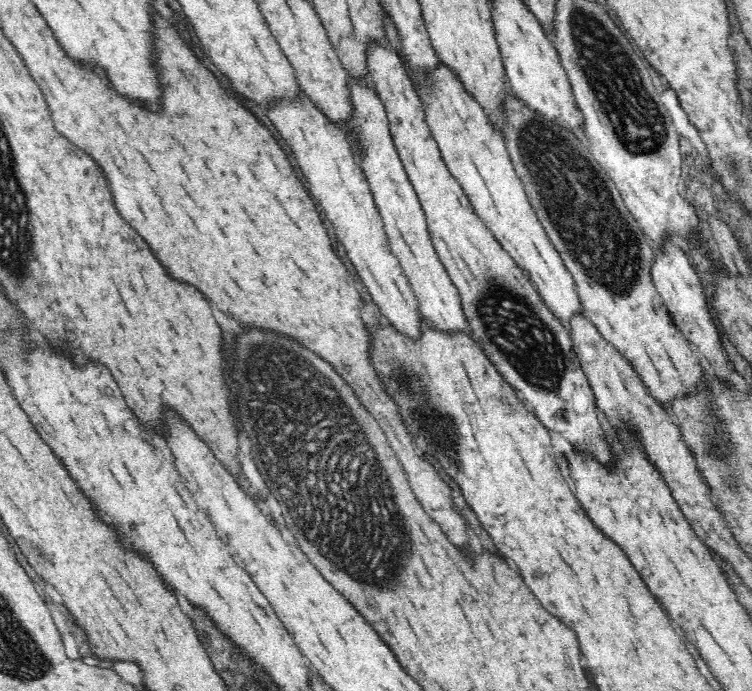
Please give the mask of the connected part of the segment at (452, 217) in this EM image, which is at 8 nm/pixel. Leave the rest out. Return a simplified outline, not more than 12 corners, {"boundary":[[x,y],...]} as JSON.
{"boundary":[[396,51],[370,80],[470,337],[548,431],[614,455],[570,330],[447,168]]}

